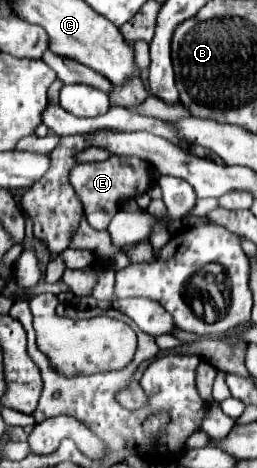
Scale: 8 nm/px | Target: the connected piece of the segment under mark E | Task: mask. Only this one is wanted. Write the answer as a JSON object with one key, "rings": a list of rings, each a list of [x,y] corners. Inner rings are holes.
{"rings":[[[114,155],[102,163],[80,163],[78,167],[72,169],[70,183],[76,189],[82,205],[84,205],[86,219],[90,221],[90,225],[94,229],[106,229],[118,211],[118,201],[134,199],[136,195],[146,193],[150,189],[150,185],[154,183],[154,177],[144,159]]]}

